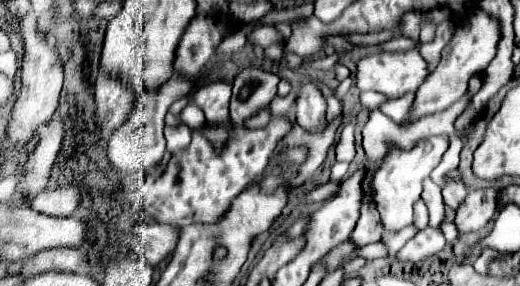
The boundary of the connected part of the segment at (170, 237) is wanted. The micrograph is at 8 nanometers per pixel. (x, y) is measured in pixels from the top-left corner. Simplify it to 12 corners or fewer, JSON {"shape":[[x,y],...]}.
{"shape":[[138,227],[140,247],[154,267],[172,257],[178,227]]}

